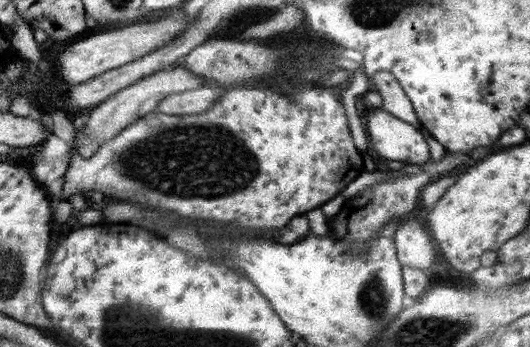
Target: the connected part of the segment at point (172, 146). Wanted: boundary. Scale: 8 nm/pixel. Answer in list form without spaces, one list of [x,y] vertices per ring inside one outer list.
[[[239,88],[222,89],[220,98],[217,98],[212,108],[201,113],[191,115],[170,115],[158,110],[154,110],[139,118],[137,122],[133,122],[130,126],[122,129],[114,138],[106,141],[98,150],[89,158],[83,158],[77,151],[75,146],[76,130],[73,121],[68,115],[68,110],[64,110],[57,106],[58,110],[46,114],[52,116],[50,123],[52,125],[52,133],[66,142],[71,152],[72,160],[69,162],[67,172],[65,173],[64,184],[62,184],[62,195],[69,200],[69,197],[76,193],[84,193],[85,191],[99,191],[104,196],[114,196],[114,198],[122,198],[127,202],[134,204],[142,204],[142,206],[156,206],[156,208],[166,208],[166,210],[180,210],[180,216],[198,216],[198,218],[209,218],[220,222],[236,221],[240,226],[250,229],[264,230],[284,230],[293,216],[304,215],[313,208],[322,206],[326,201],[335,198],[343,192],[349,182],[352,182],[363,170],[364,154],[356,149],[350,129],[348,127],[348,119],[344,113],[343,104],[340,100],[326,88],[308,88],[300,90],[293,94],[283,94],[272,92],[269,88]]]

